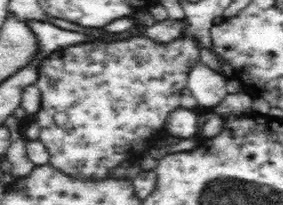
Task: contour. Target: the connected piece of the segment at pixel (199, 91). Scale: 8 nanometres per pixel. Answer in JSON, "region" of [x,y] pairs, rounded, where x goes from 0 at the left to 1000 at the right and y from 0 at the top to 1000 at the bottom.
{"region":[[[710,302],[686,317],[661,380],[661,424],[693,483],[693,522],[735,532],[767,522],[806,459],[799,376]]]}

